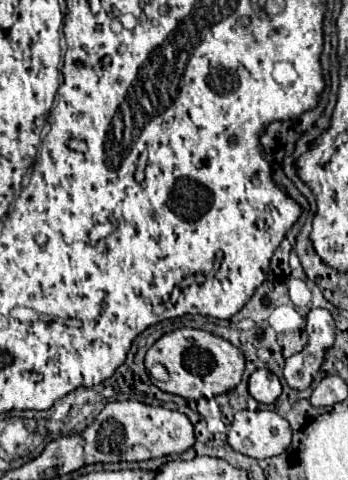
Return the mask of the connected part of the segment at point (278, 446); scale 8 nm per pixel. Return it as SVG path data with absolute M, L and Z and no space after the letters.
M241 410L235 414L227 438L235 452L265 460L287 450L291 442L291 426L271 410Z

